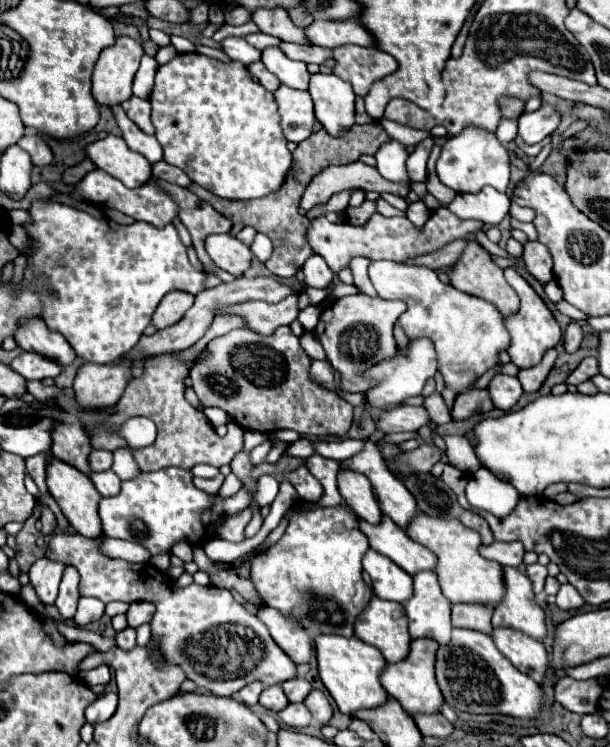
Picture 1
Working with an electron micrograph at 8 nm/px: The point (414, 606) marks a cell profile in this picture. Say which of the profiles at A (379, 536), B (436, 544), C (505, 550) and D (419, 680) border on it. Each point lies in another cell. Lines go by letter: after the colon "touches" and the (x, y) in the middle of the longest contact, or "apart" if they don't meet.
A: touches (423, 570)
B: touches (441, 588)
C: apart
D: touches (428, 638)

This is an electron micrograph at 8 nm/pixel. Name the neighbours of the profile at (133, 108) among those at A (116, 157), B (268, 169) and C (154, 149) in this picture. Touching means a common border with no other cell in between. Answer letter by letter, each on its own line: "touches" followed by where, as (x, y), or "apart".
A: apart
B: touches (150, 117)
C: touches (134, 122)

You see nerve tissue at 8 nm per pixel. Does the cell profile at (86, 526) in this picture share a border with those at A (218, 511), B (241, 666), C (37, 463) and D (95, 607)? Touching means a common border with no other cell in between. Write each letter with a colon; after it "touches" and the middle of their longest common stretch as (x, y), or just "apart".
A: touches (99, 518)
B: touches (87, 536)
C: touches (46, 474)
D: apart

